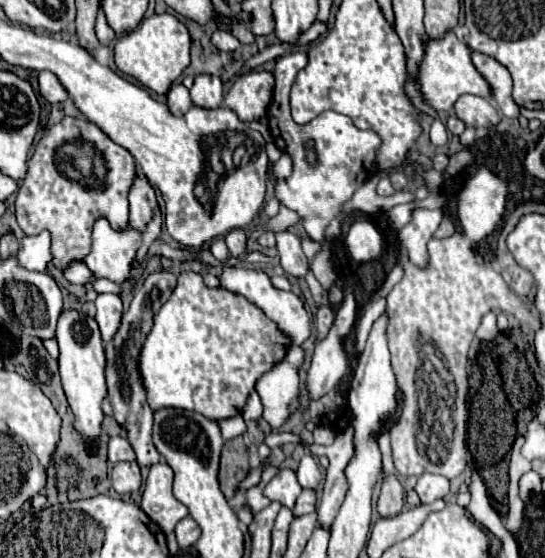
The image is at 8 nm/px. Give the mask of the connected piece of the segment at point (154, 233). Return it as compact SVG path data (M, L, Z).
M157 205L157 207L155 207L155 211L153 211L151 221L147 223L147 227L145 227L145 231L143 231L143 245L141 245L141 249L137 251L135 263L143 259L143 255L145 255L147 247L149 247L149 245L151 245L151 243L161 235L161 225L163 225L163 217L161 217L161 209L159 209L159 205Z

